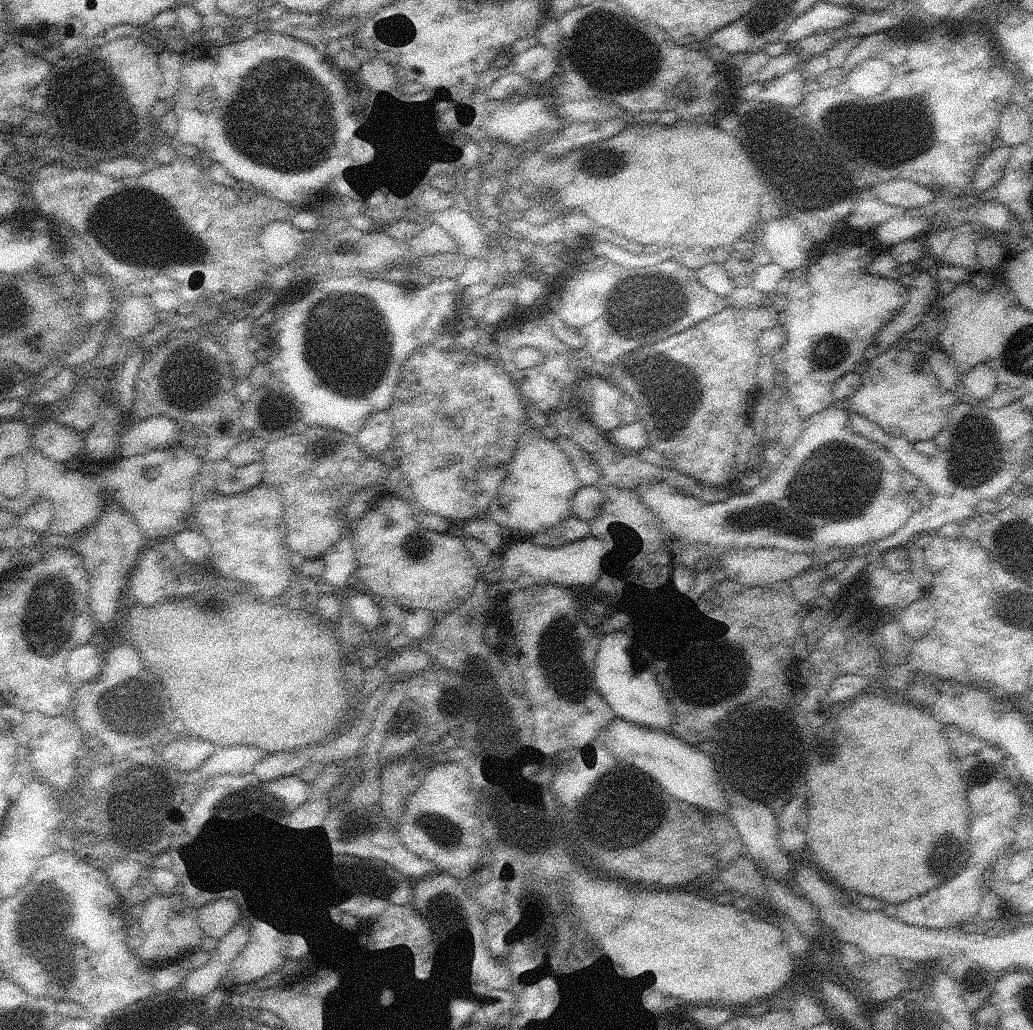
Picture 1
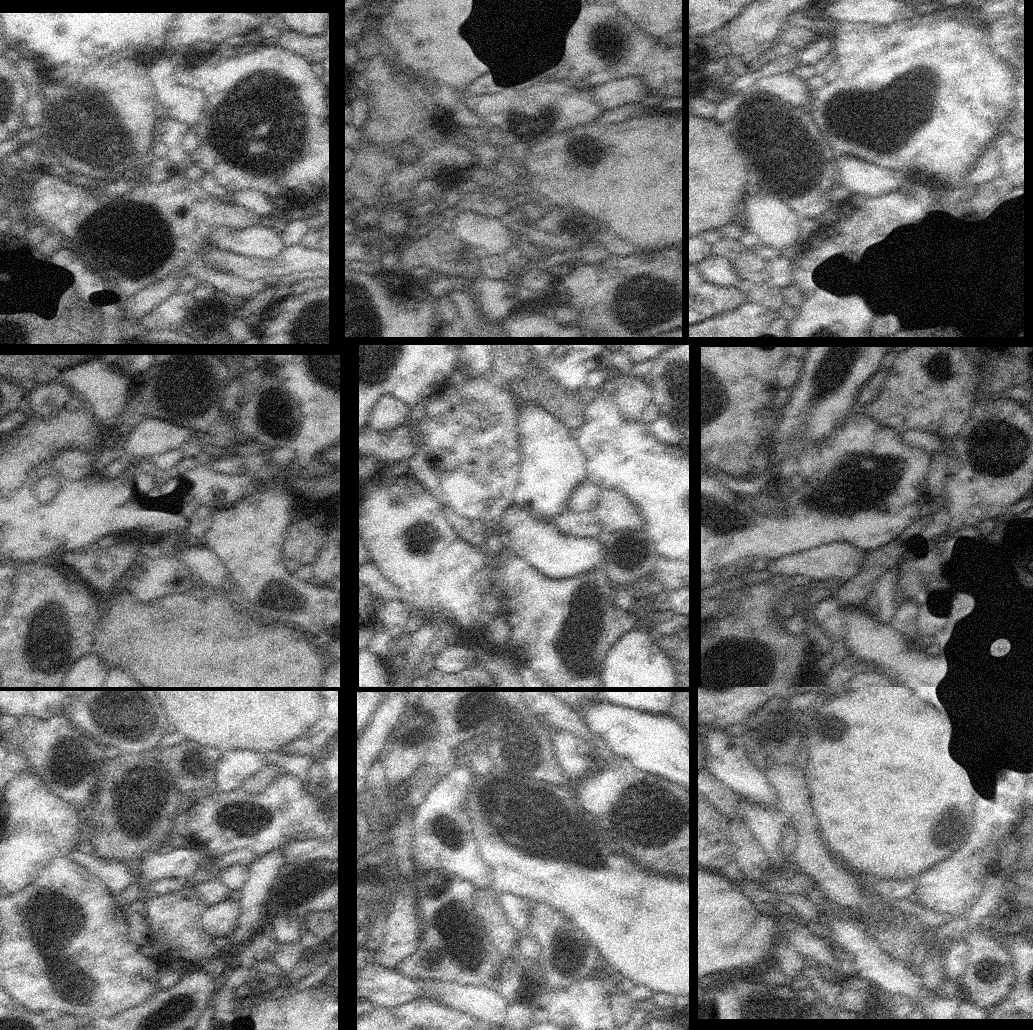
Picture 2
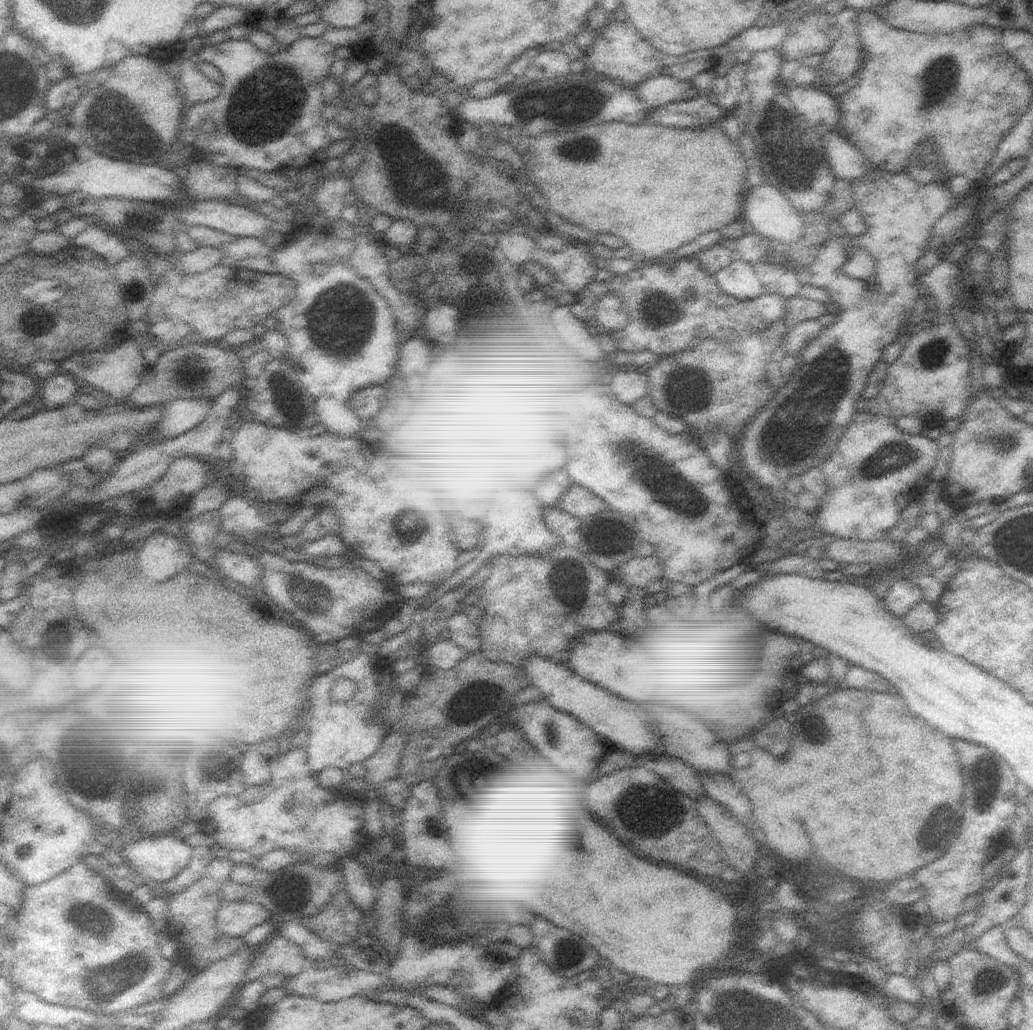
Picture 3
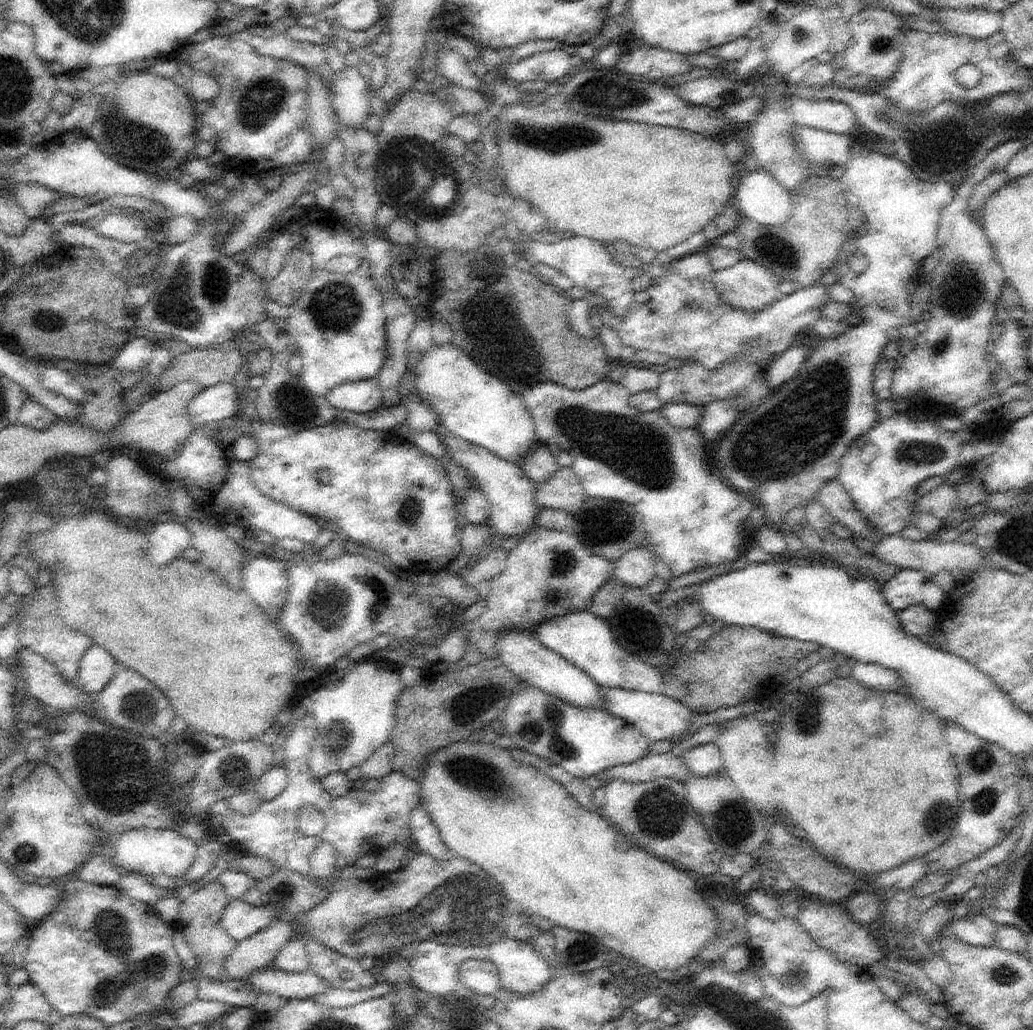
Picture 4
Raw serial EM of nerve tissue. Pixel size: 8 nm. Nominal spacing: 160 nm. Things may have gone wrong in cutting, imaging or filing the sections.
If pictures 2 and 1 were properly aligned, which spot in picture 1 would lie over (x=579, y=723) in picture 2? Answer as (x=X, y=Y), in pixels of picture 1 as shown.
(x=567, y=718)

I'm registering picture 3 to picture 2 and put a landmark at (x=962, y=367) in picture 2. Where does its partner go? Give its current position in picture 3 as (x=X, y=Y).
(x=950, y=364)

